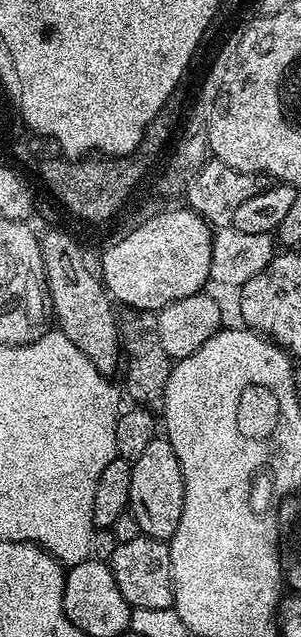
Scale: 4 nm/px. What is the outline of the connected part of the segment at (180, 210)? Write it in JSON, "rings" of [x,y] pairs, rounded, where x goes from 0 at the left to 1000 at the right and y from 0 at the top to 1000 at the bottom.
{"rings":[[[575,325],[551,328],[538,336],[518,336],[512,341],[488,339],[475,353],[458,353],[435,363],[422,372],[395,375],[382,385],[365,385],[339,397],[339,429],[332,422],[332,440],[352,451],[355,460],[395,480],[435,479],[445,485],[502,485],[502,488],[522,488],[548,482],[558,476],[571,476],[585,469],[611,469],[625,463],[641,460],[674,458],[678,449],[698,441],[698,414],[704,413],[704,381],[711,380],[711,366],[704,356],[661,334],[648,334],[641,328],[628,325]]]}

